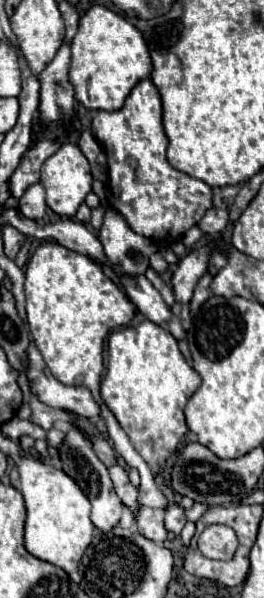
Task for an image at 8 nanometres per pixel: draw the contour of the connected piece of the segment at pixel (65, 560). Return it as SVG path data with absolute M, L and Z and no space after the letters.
M21 458L17 462L21 474L21 494L25 498L25 548L39 560L51 562L65 572L75 572L85 548L93 538L93 522L89 518L91 504L77 482L63 468L45 464L39 458Z

